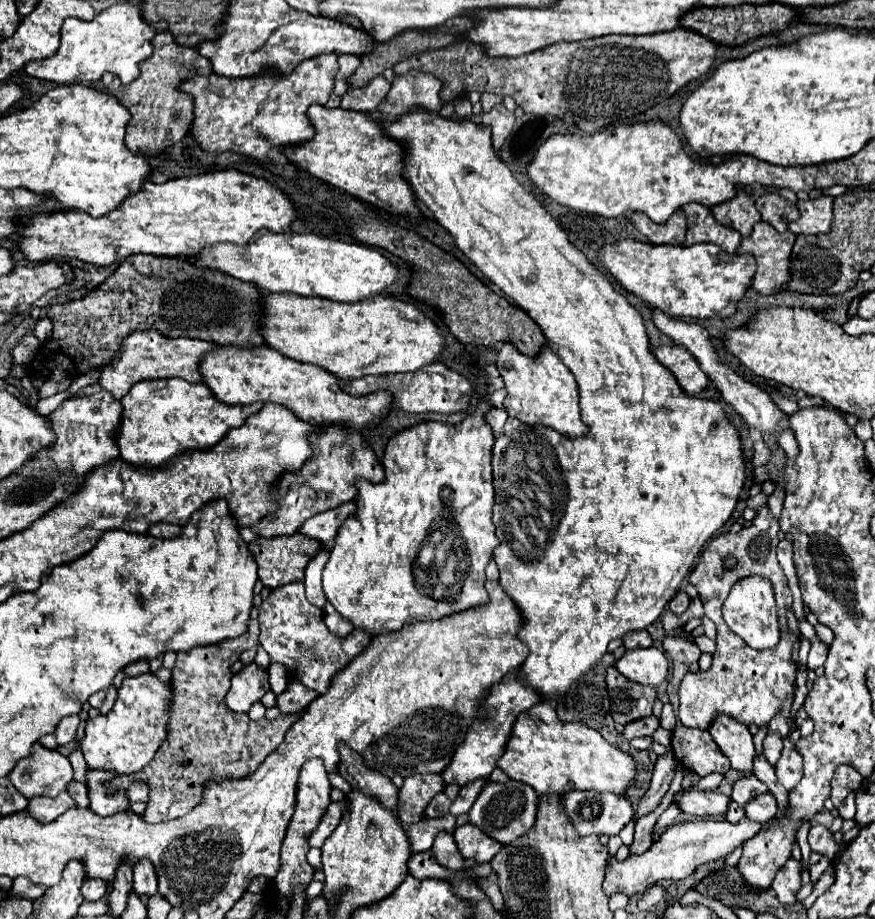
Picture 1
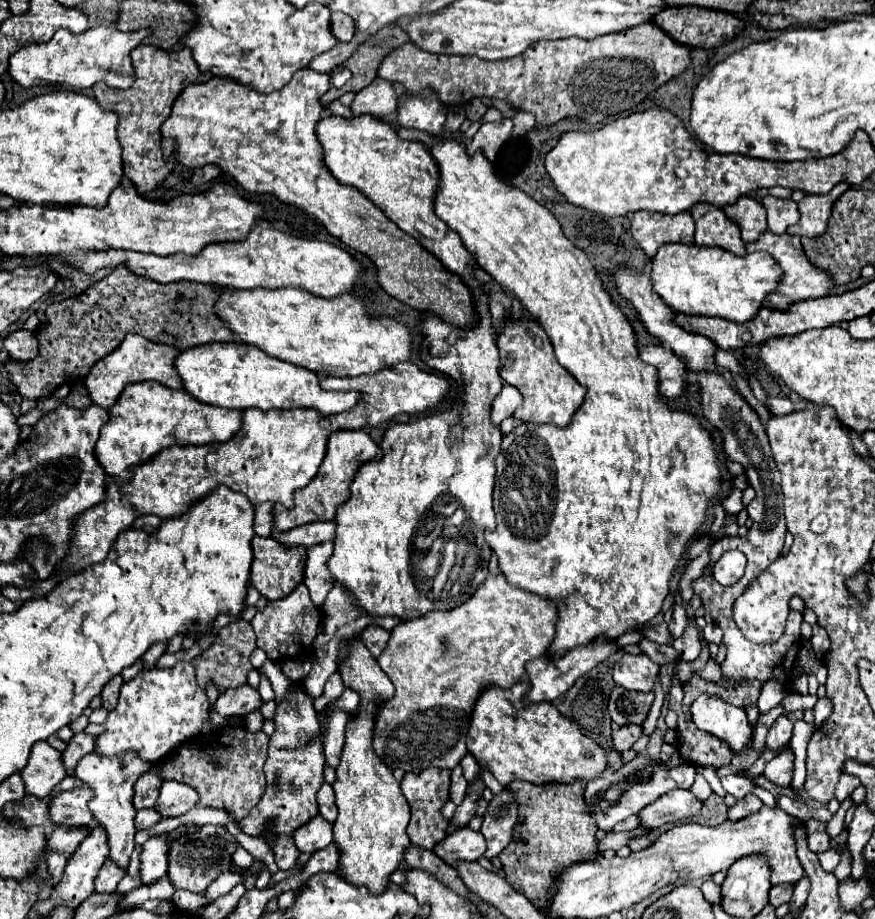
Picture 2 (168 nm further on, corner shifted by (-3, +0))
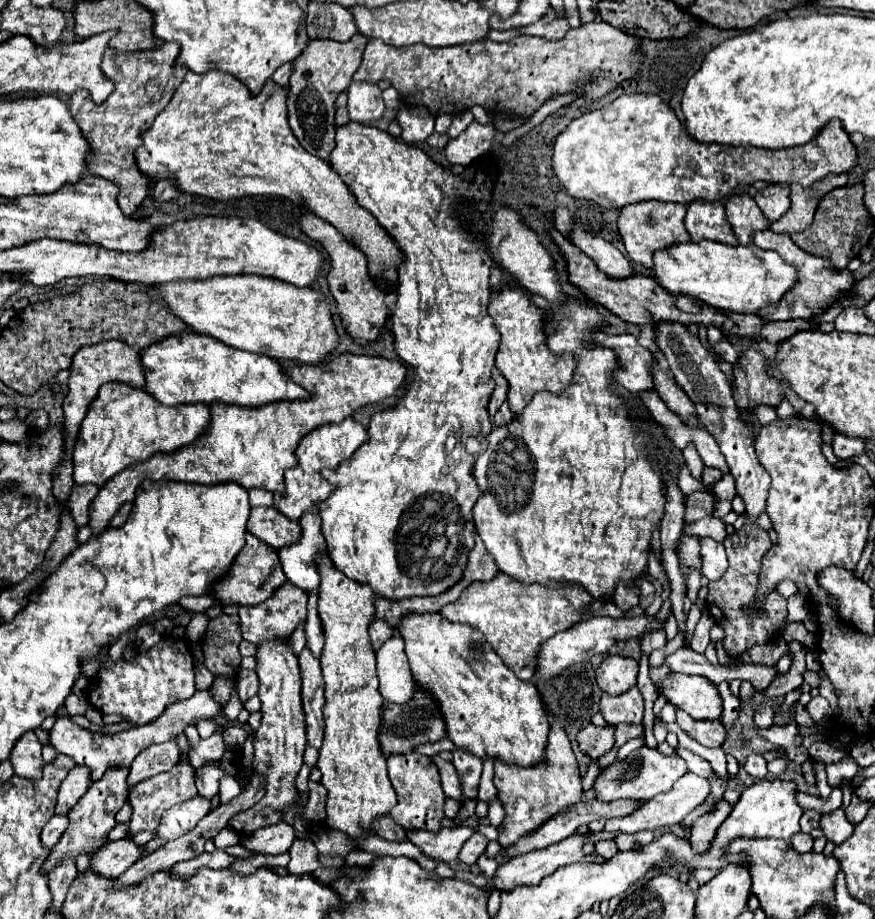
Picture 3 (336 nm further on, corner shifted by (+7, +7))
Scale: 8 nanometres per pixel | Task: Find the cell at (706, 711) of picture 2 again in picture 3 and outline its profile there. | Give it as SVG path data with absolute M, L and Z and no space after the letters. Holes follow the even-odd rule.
M670 674L658 684L658 692L672 706L684 710L694 720L716 720L722 714L722 698L718 688L704 676Z

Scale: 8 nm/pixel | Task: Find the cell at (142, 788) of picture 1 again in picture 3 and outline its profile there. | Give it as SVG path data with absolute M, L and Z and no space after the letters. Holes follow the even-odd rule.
M168 740L168 742L162 742L162 744L148 746L146 750L142 750L134 758L134 764L130 766L128 784L132 786L132 784L138 784L138 782L142 782L150 776L166 772L178 760L180 760L180 748L178 748L176 740Z

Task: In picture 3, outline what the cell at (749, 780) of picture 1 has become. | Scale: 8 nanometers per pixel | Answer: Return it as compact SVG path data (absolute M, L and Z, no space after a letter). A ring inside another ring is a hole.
M676 746L674 750L676 750L676 754L688 764L690 772L694 772L694 774L698 774L698 776L702 776L702 778L714 778L714 776L716 776L714 770L710 768L710 764L708 764L704 758L694 756L694 752L690 752L690 750L682 748L682 746Z

